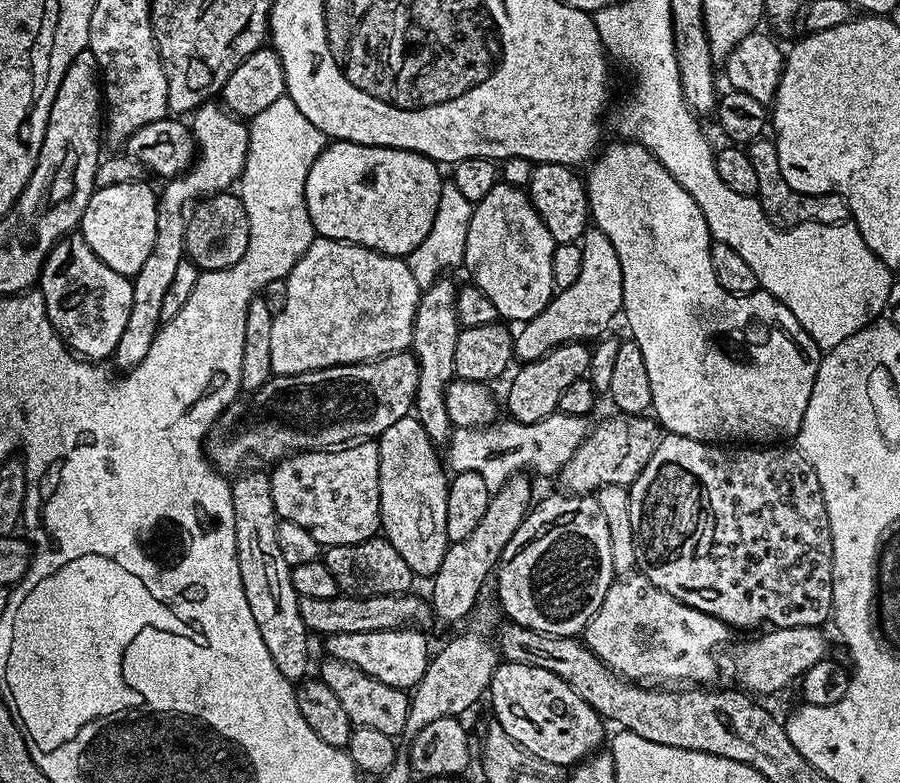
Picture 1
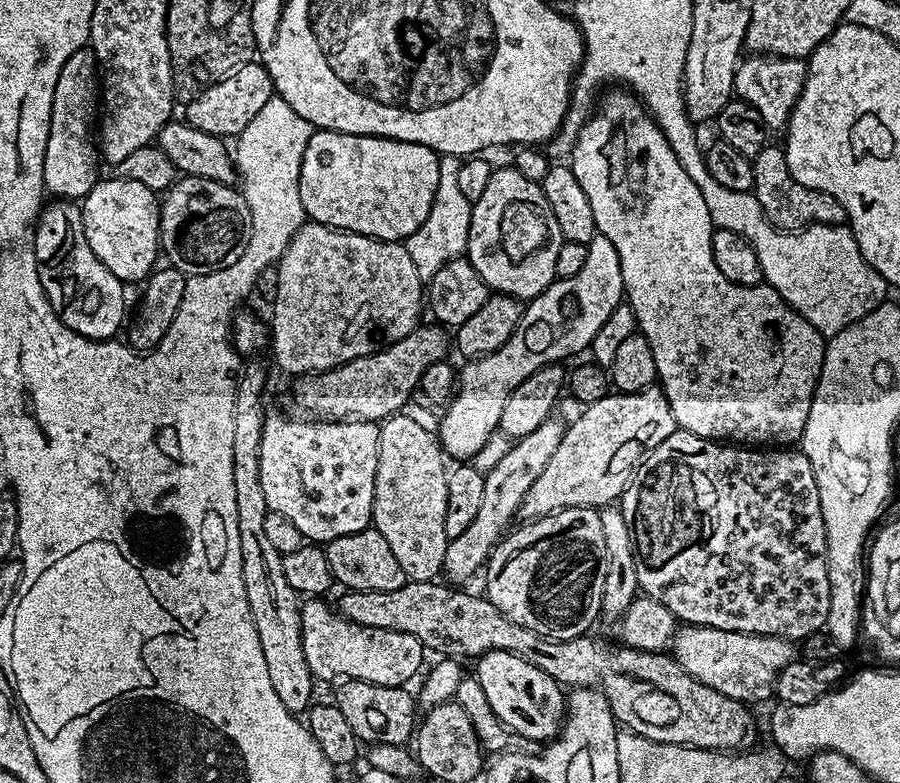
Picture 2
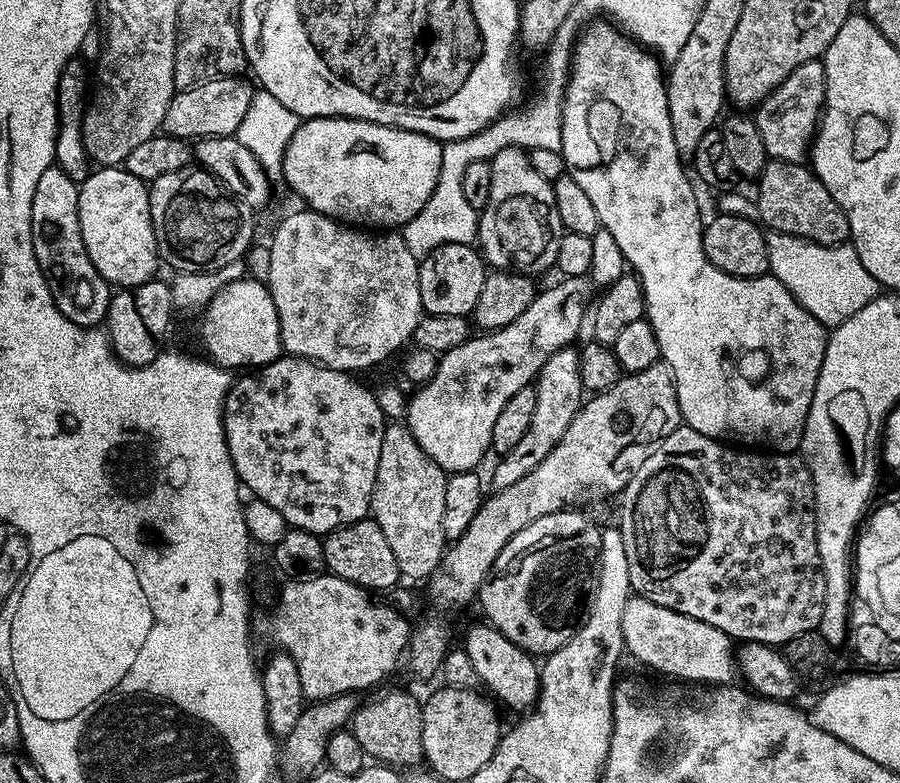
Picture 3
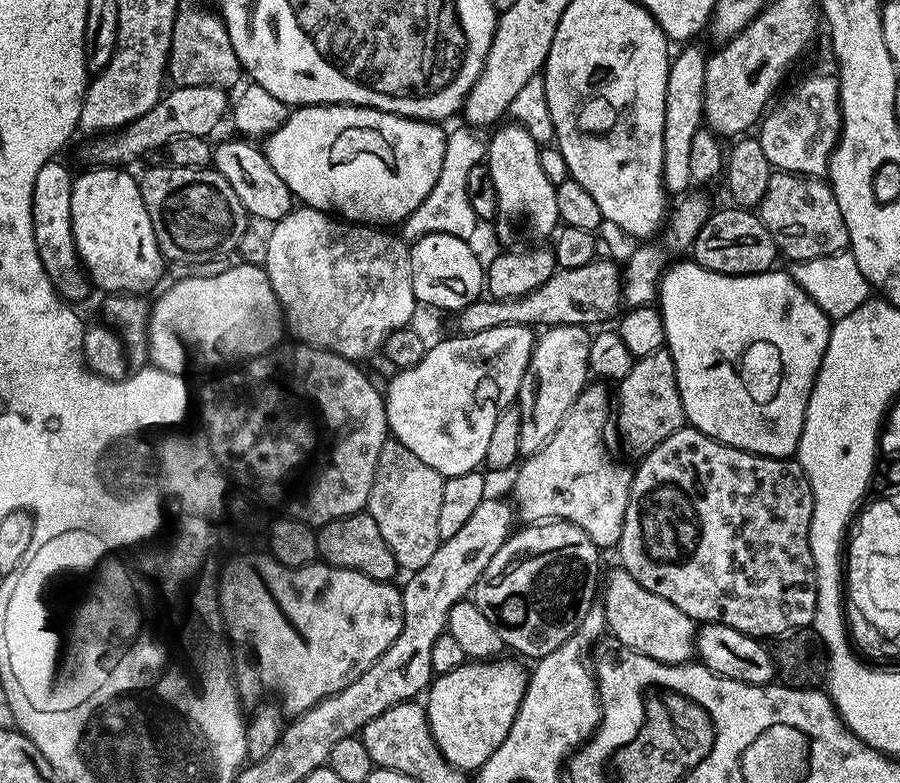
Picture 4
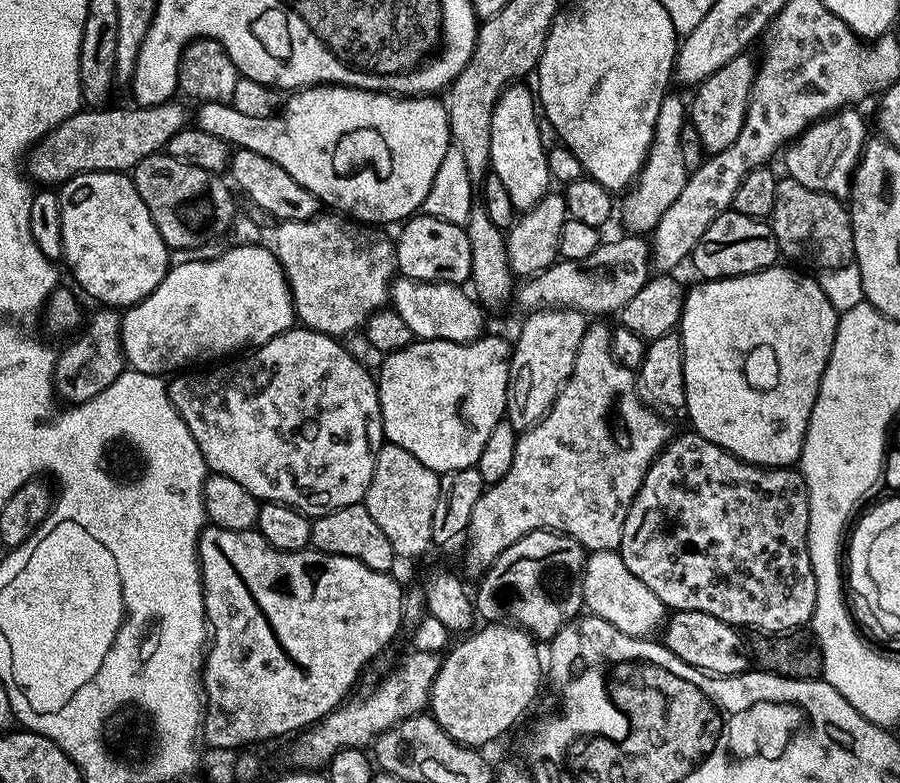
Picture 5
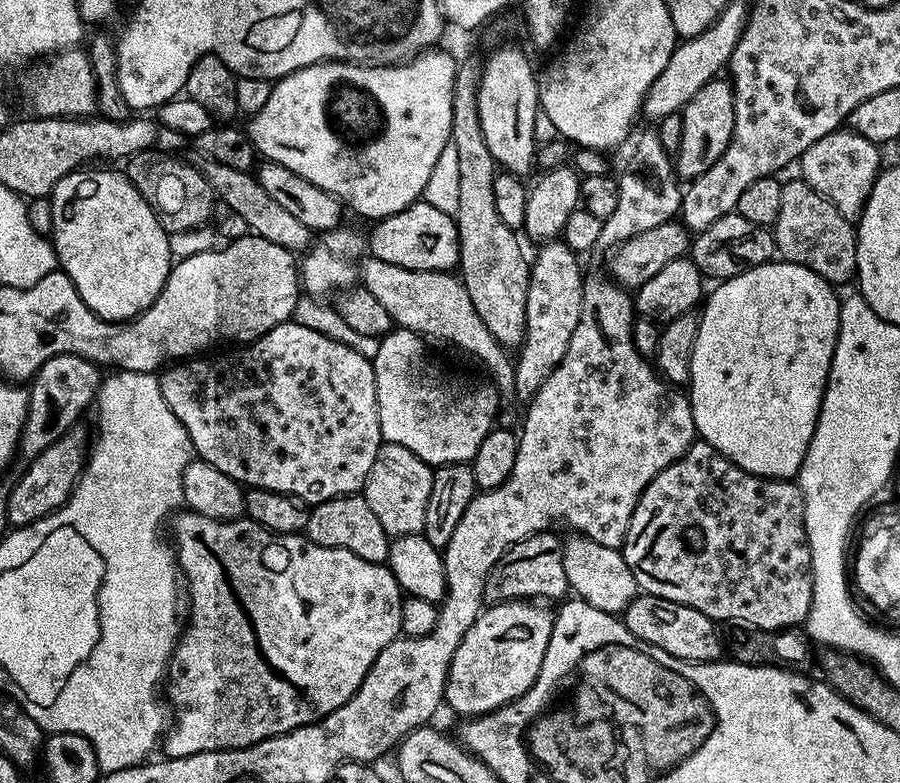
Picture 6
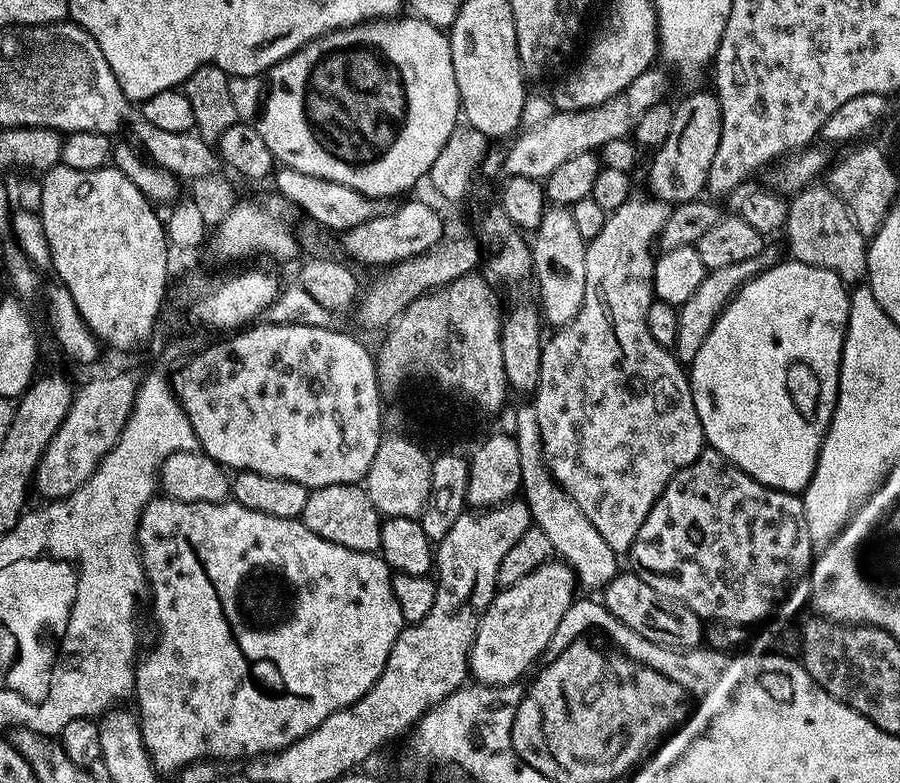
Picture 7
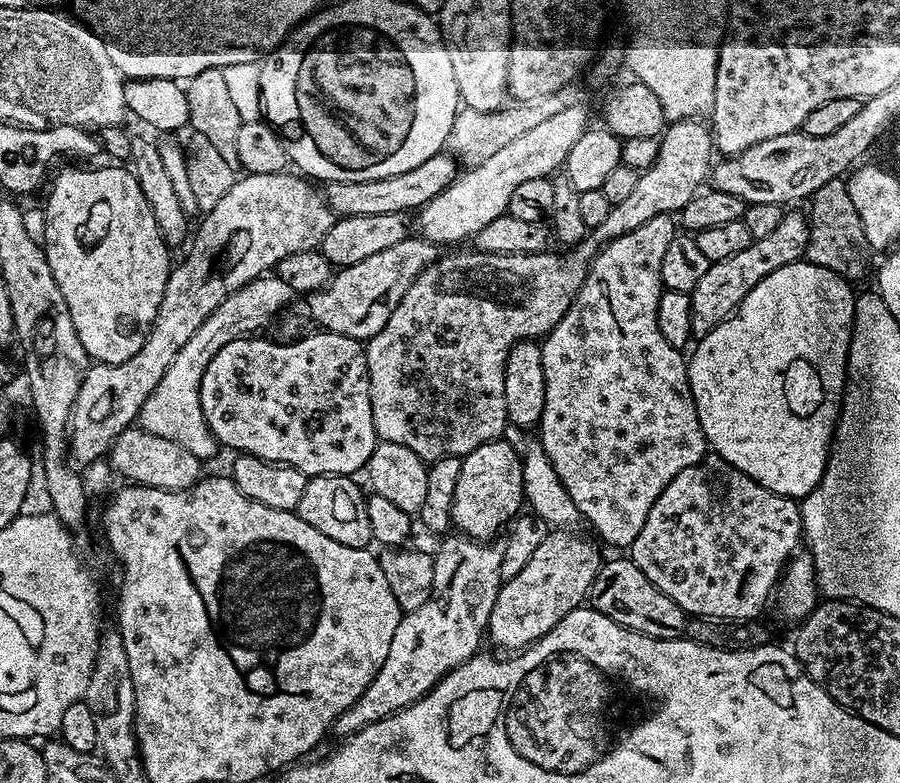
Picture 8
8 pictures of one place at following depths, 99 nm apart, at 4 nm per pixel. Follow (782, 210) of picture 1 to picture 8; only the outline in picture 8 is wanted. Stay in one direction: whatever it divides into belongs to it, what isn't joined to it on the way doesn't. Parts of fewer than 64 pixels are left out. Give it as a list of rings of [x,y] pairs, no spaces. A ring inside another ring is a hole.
[[[843,179],[826,182],[826,186],[810,197],[808,206],[807,263],[837,272],[849,282],[862,279],[868,272],[870,249],[866,242],[866,230],[862,230],[862,218],[858,218],[858,210],[854,210],[854,202],[850,202],[847,183]]]

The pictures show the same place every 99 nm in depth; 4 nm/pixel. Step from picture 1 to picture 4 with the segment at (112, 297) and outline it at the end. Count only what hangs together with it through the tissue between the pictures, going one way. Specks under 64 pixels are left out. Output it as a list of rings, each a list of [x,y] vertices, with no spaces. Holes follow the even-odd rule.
[[[59,159],[48,160],[38,170],[38,178],[34,178],[34,190],[32,191],[32,225],[34,226],[34,246],[38,246],[38,258],[42,258],[42,266],[50,278],[50,282],[56,287],[56,293],[63,300],[77,302],[88,296],[90,281],[87,272],[80,263],[80,255],[74,242],[74,230],[70,218],[70,194],[72,193],[73,173],[68,173],[64,164],[59,164]]]

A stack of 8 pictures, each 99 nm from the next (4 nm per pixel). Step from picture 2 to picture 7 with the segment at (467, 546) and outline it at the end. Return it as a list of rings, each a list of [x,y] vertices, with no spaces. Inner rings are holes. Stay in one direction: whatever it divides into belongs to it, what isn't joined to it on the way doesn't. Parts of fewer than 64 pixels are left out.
[[[549,206],[542,222],[530,240],[532,276],[540,291],[538,311],[545,325],[563,328],[578,314],[586,298],[586,250],[588,245],[574,223],[574,214],[568,206]]]

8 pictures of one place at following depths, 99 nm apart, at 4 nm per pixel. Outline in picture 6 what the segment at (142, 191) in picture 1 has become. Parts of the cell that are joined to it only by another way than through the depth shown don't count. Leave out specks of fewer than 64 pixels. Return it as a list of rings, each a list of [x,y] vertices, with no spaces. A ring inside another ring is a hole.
[[[77,170],[66,174],[66,178],[62,178],[62,182],[58,182],[58,186],[54,186],[52,195],[52,213],[54,214],[54,226],[52,227],[51,242],[52,247],[56,250],[56,258],[59,267],[70,278],[70,282],[74,282],[74,286],[78,290],[78,294],[82,298],[82,302],[86,302],[86,306],[90,306],[90,310],[94,310],[94,314],[98,314],[104,320],[135,320],[136,317],[142,315],[149,306],[158,298],[158,294],[162,290],[162,286],[166,282],[168,273],[172,271],[174,257],[170,252],[168,245],[169,233],[158,222],[158,218],[154,214],[154,210],[146,202],[146,198],[142,198],[142,194],[138,194],[138,190],[128,181],[127,175],[123,171],[120,172],[88,172],[92,170]]]

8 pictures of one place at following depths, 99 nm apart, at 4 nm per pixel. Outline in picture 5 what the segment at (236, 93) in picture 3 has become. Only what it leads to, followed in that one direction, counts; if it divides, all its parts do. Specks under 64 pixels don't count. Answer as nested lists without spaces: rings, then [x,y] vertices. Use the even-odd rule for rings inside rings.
[[[176,103],[155,104],[145,108],[139,106],[131,106],[132,108],[107,106],[75,112],[70,118],[66,118],[61,124],[54,126],[54,130],[50,130],[38,143],[33,144],[28,149],[26,153],[27,175],[29,177],[32,175],[40,184],[59,186],[65,184],[70,178],[87,172],[127,173],[138,162],[142,162],[142,158],[155,152],[165,151],[170,138],[174,138],[174,134],[178,134],[178,130],[182,130],[189,123],[190,112]]]

